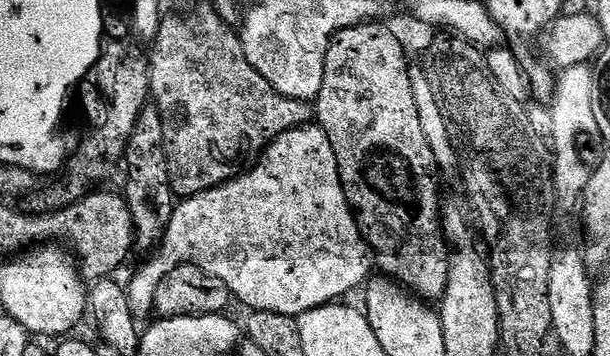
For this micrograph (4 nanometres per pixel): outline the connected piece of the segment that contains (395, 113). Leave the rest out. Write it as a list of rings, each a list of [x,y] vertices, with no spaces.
[[[383,23],[358,25],[336,33],[325,55],[325,79],[314,102],[313,113],[319,128],[329,135],[329,143],[333,143],[343,190],[378,268],[380,265],[388,278],[415,297],[435,303],[447,293],[451,253],[443,231],[445,205],[439,202],[440,178],[433,151],[429,151],[429,139],[425,139],[425,130],[417,115],[411,71],[398,35],[390,33]]]

